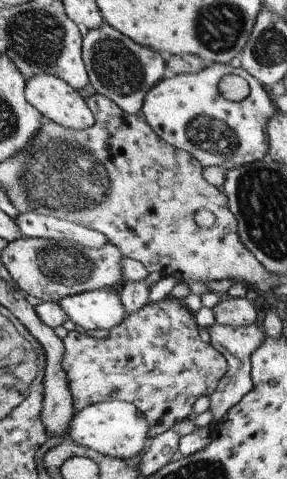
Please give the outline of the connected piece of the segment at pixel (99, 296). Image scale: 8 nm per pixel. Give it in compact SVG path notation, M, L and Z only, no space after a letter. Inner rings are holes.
M102 287L68 295L59 301L69 319L84 330L110 330L126 318L118 291Z

